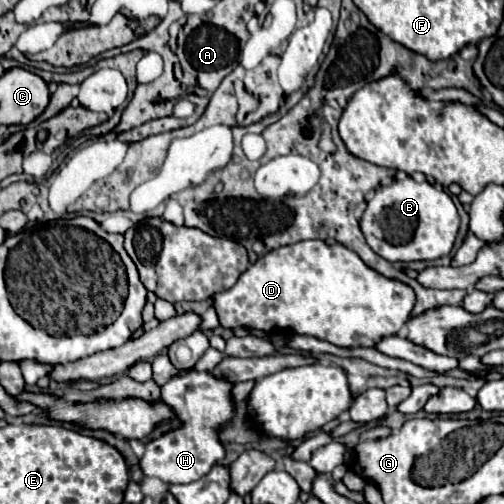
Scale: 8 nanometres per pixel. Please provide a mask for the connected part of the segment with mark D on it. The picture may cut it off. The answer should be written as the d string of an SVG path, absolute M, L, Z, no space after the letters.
M299 241L295 245L279 247L255 261L231 289L213 295L213 307L221 327L245 327L265 333L289 331L311 335L337 347L371 347L381 337L397 335L409 319L415 301L415 293L409 285L375 273L351 249L339 243L327 245L325 241Z

